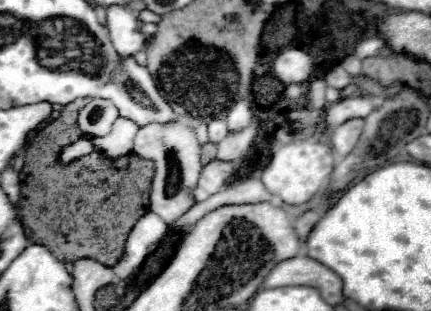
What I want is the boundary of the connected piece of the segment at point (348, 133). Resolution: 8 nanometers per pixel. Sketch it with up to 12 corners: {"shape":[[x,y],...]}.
{"shape":[[348,120],[334,128],[332,150],[346,156],[362,134],[364,120]]}

